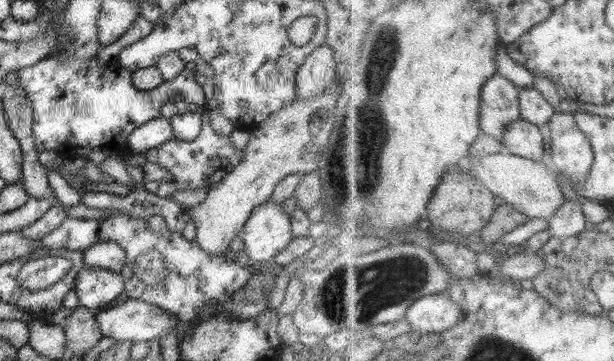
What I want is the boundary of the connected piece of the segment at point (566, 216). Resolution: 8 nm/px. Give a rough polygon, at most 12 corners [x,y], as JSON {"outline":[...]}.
{"outline":[[568,200],[549,221],[553,236],[579,235],[589,218],[581,202]]}

